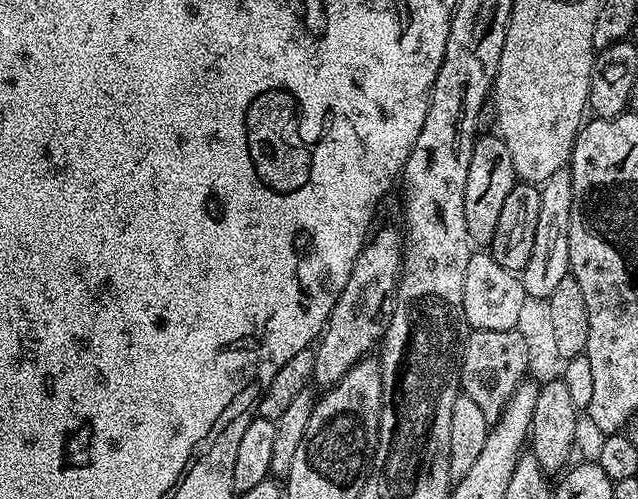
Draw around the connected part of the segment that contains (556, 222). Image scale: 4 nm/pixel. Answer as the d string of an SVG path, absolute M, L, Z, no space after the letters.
M568 167L555 170L551 178L540 184L539 223L535 225L535 246L531 249L531 259L525 269L519 273L526 297L533 296L541 302L548 301L551 290L569 271L569 231L571 230L571 174Z

